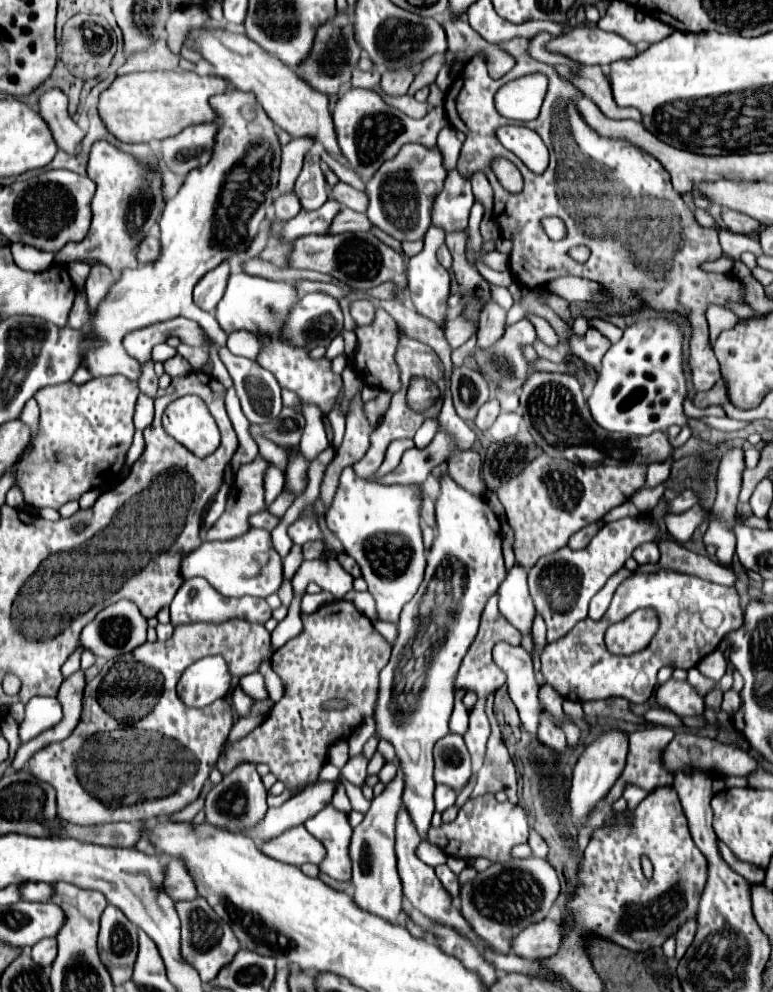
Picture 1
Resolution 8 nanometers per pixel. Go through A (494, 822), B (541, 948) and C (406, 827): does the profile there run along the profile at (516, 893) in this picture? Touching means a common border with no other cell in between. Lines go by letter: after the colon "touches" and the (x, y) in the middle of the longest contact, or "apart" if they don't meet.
A: touches (500, 861)
B: touches (524, 928)
C: touches (469, 925)

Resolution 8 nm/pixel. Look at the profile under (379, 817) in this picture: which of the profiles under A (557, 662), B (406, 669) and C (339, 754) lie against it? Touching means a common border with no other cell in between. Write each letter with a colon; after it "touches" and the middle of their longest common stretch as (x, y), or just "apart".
A: apart
B: touches (404, 784)
C: apart

